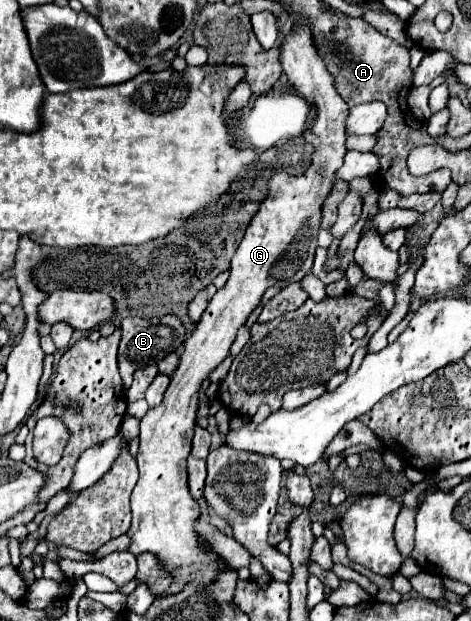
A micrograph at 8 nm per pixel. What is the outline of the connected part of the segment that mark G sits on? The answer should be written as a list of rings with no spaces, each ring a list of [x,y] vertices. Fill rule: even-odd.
[[[290,29],[288,33],[280,35],[280,63],[298,95],[308,99],[318,109],[314,125],[304,131],[304,139],[314,145],[312,165],[300,177],[292,177],[288,173],[284,175],[284,171],[274,173],[270,181],[270,193],[260,205],[256,217],[252,217],[246,235],[232,257],[230,279],[222,289],[216,291],[202,319],[196,323],[196,329],[184,343],[180,365],[172,375],[162,405],[148,409],[140,421],[140,451],[136,457],[140,477],[130,497],[130,551],[134,555],[144,551],[154,553],[158,561],[174,573],[174,579],[182,579],[184,583],[212,583],[216,579],[216,571],[220,571],[224,565],[214,551],[204,549],[204,545],[198,541],[198,533],[192,529],[192,523],[200,515],[200,507],[188,491],[186,457],[192,447],[200,385],[228,357],[238,329],[258,307],[264,291],[272,285],[286,287],[310,273],[318,245],[322,203],[338,179],[336,173],[342,167],[342,155],[346,153],[344,117],[348,117],[348,105],[336,93],[332,75],[328,69],[324,69],[324,61],[320,61],[320,55],[316,55],[316,45],[312,45],[312,37],[308,37],[304,29]]]

